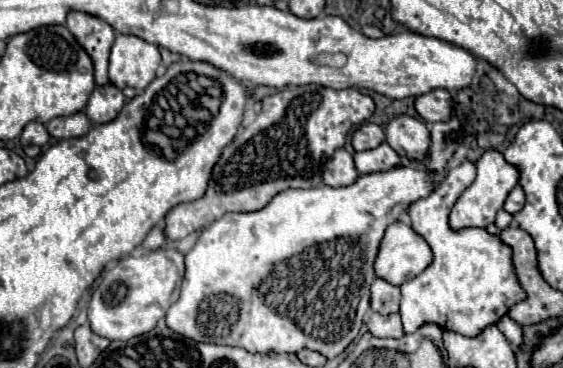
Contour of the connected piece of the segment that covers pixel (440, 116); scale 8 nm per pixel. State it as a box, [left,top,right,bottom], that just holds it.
[416,90,454,122]

